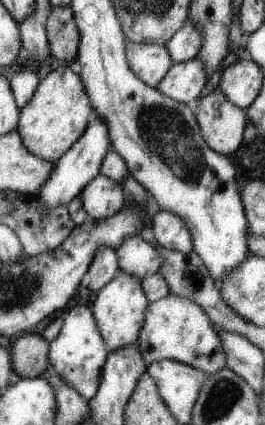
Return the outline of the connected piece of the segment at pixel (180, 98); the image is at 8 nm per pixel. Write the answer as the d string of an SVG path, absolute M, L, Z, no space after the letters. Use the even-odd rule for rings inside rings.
M193 58L173 63L154 87L163 96L190 106L199 97L206 81L204 63Z

